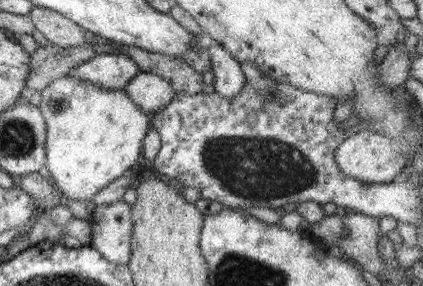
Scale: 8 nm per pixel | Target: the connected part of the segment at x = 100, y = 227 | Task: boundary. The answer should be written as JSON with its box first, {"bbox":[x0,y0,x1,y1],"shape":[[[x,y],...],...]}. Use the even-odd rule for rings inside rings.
{"bbox":[88,200,133,265],"shape":[[[124,200],[110,205],[97,205],[88,220],[91,223],[90,245],[97,249],[104,256],[104,259],[118,265],[127,264],[131,256],[133,232],[131,205]]]}

